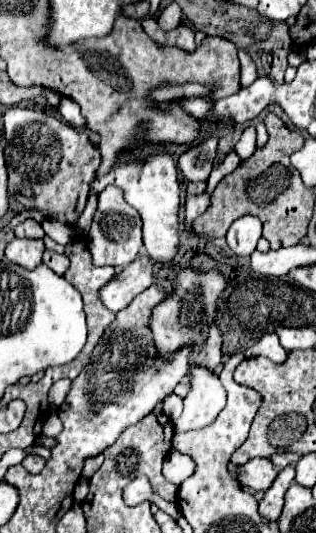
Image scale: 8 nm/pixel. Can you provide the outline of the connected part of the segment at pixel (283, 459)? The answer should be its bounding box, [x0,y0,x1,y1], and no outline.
[271,453,299,469]

